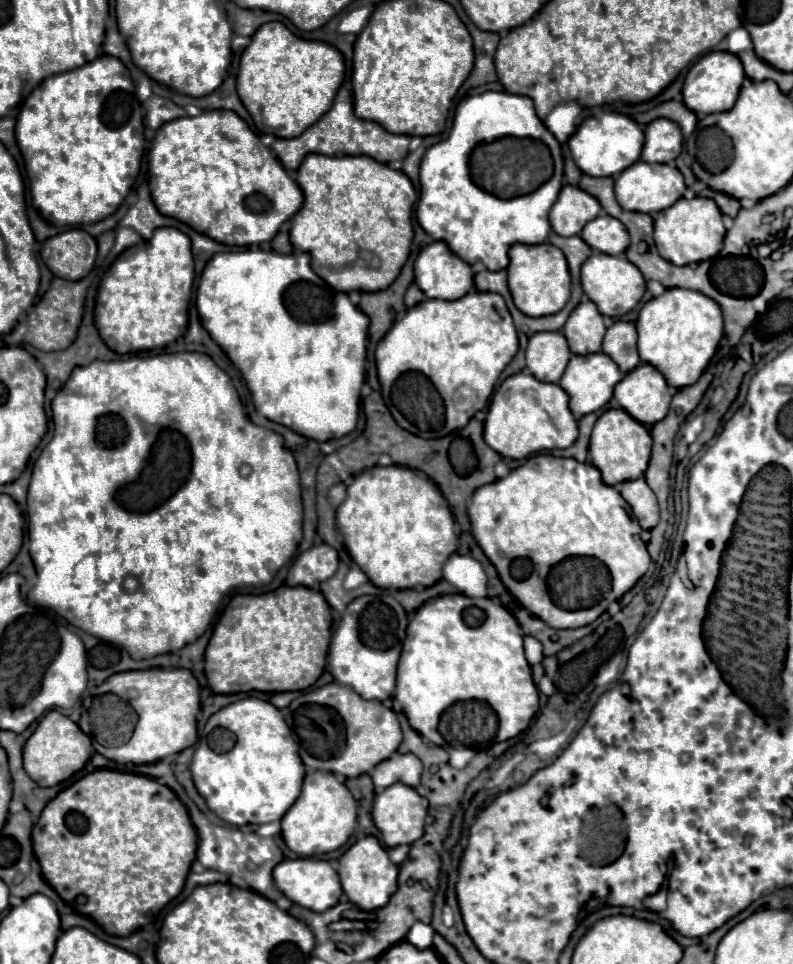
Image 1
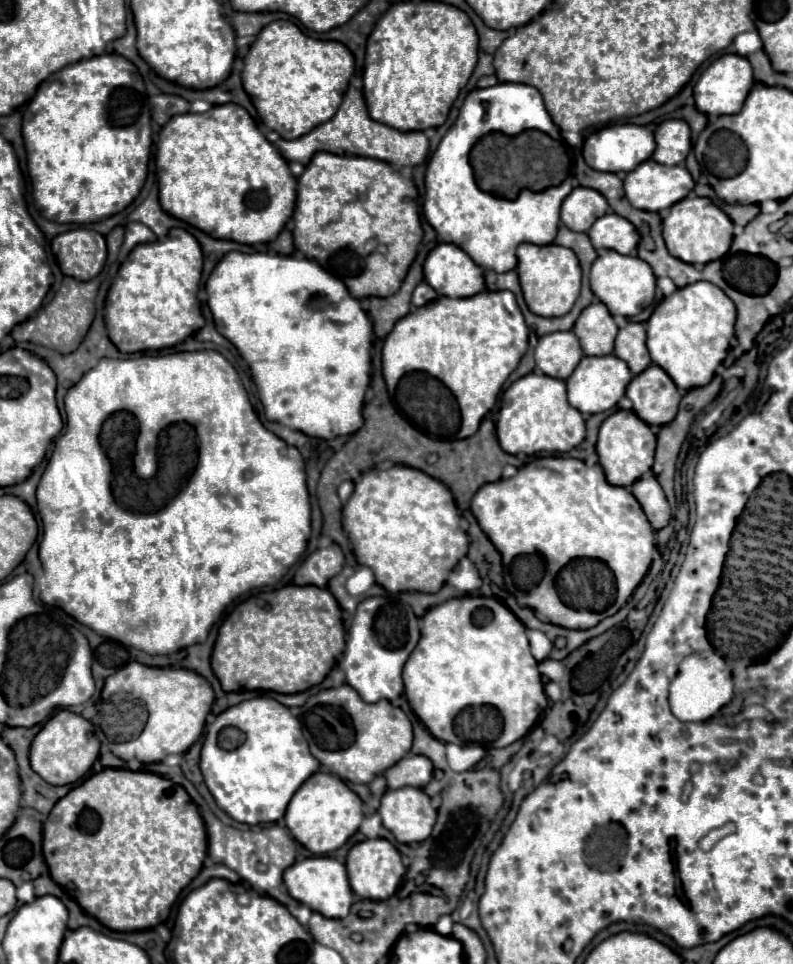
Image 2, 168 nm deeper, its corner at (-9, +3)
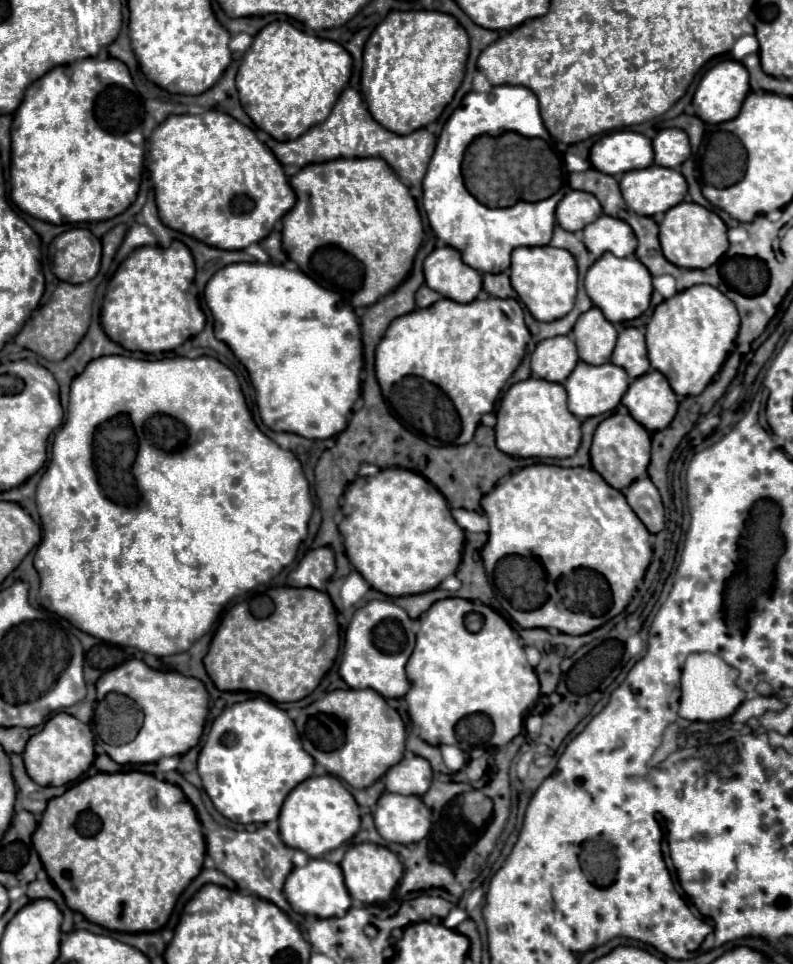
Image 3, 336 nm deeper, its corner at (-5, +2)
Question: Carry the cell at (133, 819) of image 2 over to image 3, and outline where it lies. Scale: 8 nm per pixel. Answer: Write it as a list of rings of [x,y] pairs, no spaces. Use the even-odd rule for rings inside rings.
[[[98,772],[90,778],[84,778],[82,782],[74,784],[72,788],[68,788],[62,796],[52,798],[48,802],[48,808],[44,812],[44,818],[40,820],[36,832],[34,832],[34,848],[50,876],[50,880],[56,884],[56,888],[64,894],[66,904],[80,912],[86,920],[108,928],[108,930],[116,930],[116,932],[154,932],[158,928],[162,928],[170,914],[172,908],[178,900],[178,896],[182,894],[182,890],[198,876],[198,872],[202,870],[202,862],[206,856],[206,844],[204,844],[204,836],[202,836],[202,826],[198,822],[196,826],[196,812],[194,806],[188,802],[188,798],[184,796],[184,792],[164,780],[156,780],[152,774],[144,774],[144,772],[116,772],[116,774],[106,774],[106,772]]]

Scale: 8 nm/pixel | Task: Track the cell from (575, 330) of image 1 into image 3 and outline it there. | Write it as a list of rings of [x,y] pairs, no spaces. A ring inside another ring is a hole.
[[[592,306],[584,312],[572,330],[574,342],[578,346],[578,356],[590,364],[602,364],[610,360],[616,346],[616,328],[604,318],[602,310]]]

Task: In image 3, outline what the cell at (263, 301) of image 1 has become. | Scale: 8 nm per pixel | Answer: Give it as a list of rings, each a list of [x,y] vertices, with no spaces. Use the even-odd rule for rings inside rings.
[[[236,262],[236,264],[228,264],[224,268],[220,268],[206,284],[204,290],[204,298],[206,304],[214,316],[214,334],[218,340],[226,342],[232,352],[236,354],[236,358],[246,366],[248,376],[252,380],[252,386],[256,390],[256,404],[260,410],[260,418],[262,422],[278,432],[294,432],[300,434],[304,438],[332,438],[336,434],[340,434],[346,426],[348,426],[348,416],[352,412],[354,402],[360,396],[360,372],[362,372],[362,336],[360,336],[360,324],[358,318],[350,306],[350,302],[340,296],[338,292],[326,290],[322,288],[318,282],[314,282],[310,276],[302,274],[302,270],[288,270],[282,264],[258,264],[258,262]]]

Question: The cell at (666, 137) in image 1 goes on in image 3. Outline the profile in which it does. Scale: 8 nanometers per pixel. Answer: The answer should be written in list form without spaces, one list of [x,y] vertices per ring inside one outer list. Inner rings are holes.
[[[664,128],[652,140],[654,164],[666,168],[678,168],[690,156],[690,142],[684,130]]]

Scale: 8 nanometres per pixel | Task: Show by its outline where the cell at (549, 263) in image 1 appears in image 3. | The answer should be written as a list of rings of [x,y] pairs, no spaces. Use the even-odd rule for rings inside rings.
[[[554,246],[516,248],[512,252],[510,282],[512,288],[518,292],[520,300],[526,304],[526,308],[536,320],[552,322],[566,316],[574,306],[576,286],[578,286],[576,260],[568,250],[554,248]]]

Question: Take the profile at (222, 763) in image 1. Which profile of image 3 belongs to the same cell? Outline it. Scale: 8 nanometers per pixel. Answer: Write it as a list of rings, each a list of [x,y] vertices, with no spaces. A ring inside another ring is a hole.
[[[252,698],[226,708],[210,726],[198,756],[202,786],[216,810],[232,822],[276,820],[288,792],[314,772],[314,758],[304,752],[292,718],[266,698]]]

